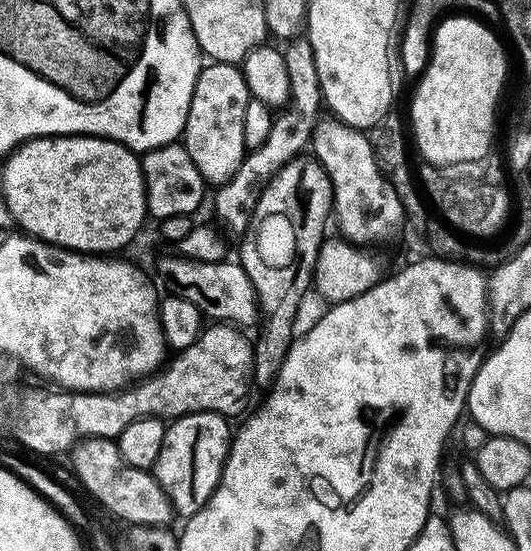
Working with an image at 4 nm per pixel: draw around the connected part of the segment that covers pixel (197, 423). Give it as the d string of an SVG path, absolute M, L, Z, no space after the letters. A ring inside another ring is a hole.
M189 413L186 417L179 417L169 422L166 434L164 435L164 443L162 444L162 450L158 456L158 462L154 465L152 470L153 476L160 486L166 493L166 500L172 506L175 514L179 513L182 519L188 519L196 511L200 511L208 503L208 499L213 495L215 489L218 488L218 480L222 477L222 466L226 463L226 454L230 452L230 446L232 444L230 437L230 425L225 416L220 413Z

